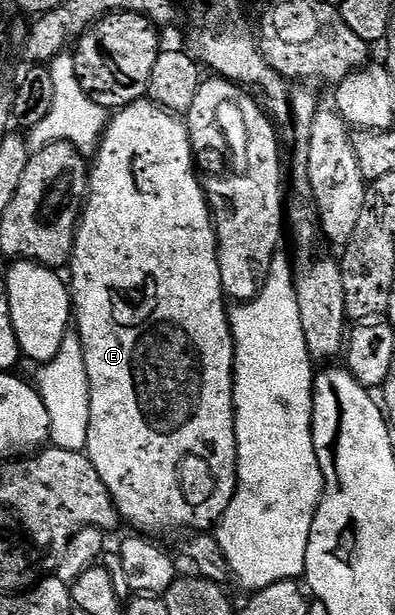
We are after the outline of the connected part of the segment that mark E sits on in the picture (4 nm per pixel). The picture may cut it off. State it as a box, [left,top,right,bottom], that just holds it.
[68,101,238,535]

